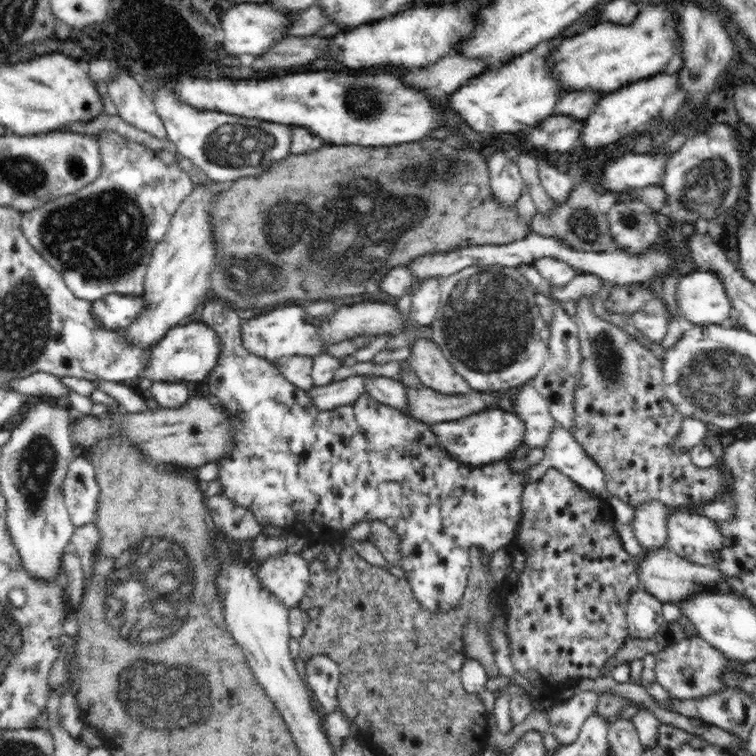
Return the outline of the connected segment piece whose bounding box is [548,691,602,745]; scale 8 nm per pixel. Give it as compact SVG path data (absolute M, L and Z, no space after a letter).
M587 691L576 694L564 704L550 708L550 730L560 745L570 745L579 737L584 722L594 714L602 693Z

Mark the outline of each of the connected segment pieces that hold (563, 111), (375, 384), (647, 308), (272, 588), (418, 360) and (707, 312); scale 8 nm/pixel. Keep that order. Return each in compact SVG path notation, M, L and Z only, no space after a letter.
M597 90L570 91L555 102L553 114L583 120L591 113L592 107L595 107L595 104L604 96L606 93L597 92Z
M367 375L365 378L367 393L382 404L398 408L407 414L406 386L401 381L376 375Z
M650 300L631 313L632 326L642 332L649 342L661 341L666 336L671 319L666 317L664 305L660 306L660 300Z
M282 552L255 565L257 579L286 608L297 606L309 589L309 563L299 552Z
M418 339L411 344L409 365L425 387L440 394L468 394L472 389L446 360L431 339Z
M691 271L678 280L675 294L678 314L692 324L720 324L730 316L731 302L716 273Z

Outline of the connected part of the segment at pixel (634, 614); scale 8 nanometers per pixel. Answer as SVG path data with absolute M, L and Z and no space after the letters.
M636 591L627 604L628 636L630 638L650 638L665 624L663 603L646 591Z

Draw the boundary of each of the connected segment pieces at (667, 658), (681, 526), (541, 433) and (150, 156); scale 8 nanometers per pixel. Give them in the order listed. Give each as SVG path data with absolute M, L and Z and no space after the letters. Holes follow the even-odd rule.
M688 637L664 645L664 648L655 654L655 661L656 682L668 691L670 699L704 699L727 690L720 674L730 665L730 660L703 638Z
M676 512L668 517L667 548L678 556L698 565L714 565L719 548L723 546L722 533L716 521L694 512Z
M528 382L518 387L511 403L511 412L517 414L525 424L523 443L530 449L544 448L551 430L557 424L549 411L549 402Z
M100 131L95 138L101 154L98 178L74 194L61 196L24 213L21 228L28 243L62 276L65 286L76 298L92 302L112 293L141 296L152 252L165 238L174 214L195 184L178 162L165 164L158 157L158 151L144 144L128 140L114 131ZM130 250L132 266L114 266L130 264Z

